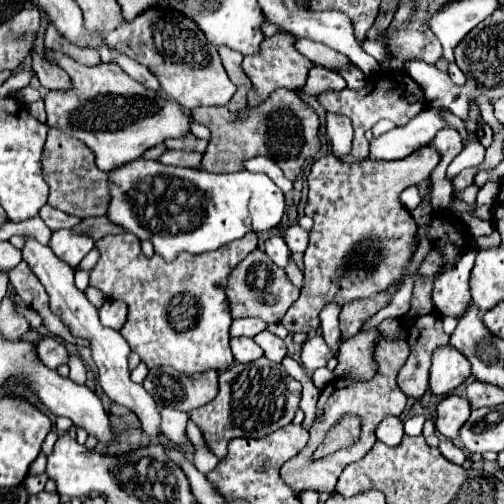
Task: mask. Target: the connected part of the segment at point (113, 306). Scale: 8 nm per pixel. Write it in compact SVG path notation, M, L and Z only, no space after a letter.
M105 300L105 304L99 308L101 324L113 330L121 330L121 326L125 324L125 316L127 316L127 306L117 300Z

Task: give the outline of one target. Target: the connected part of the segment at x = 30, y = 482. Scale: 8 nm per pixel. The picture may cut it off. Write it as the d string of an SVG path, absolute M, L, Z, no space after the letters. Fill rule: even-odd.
M43 472L43 474L35 476L35 478L27 478L27 480L25 480L27 492L29 492L29 494L39 494L39 492L45 488L45 482L47 482L47 480L49 480L49 478L47 478L47 472Z

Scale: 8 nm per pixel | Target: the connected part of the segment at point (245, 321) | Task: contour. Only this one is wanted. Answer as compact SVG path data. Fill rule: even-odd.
M237 318L233 320L231 326L231 336L255 336L259 332L263 332L267 328L267 324L261 318Z

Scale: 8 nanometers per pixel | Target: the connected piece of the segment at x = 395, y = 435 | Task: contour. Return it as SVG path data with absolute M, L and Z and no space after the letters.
M387 416L383 418L383 422L379 422L379 428L375 428L375 434L387 446L397 446L403 440L403 422L397 416Z

